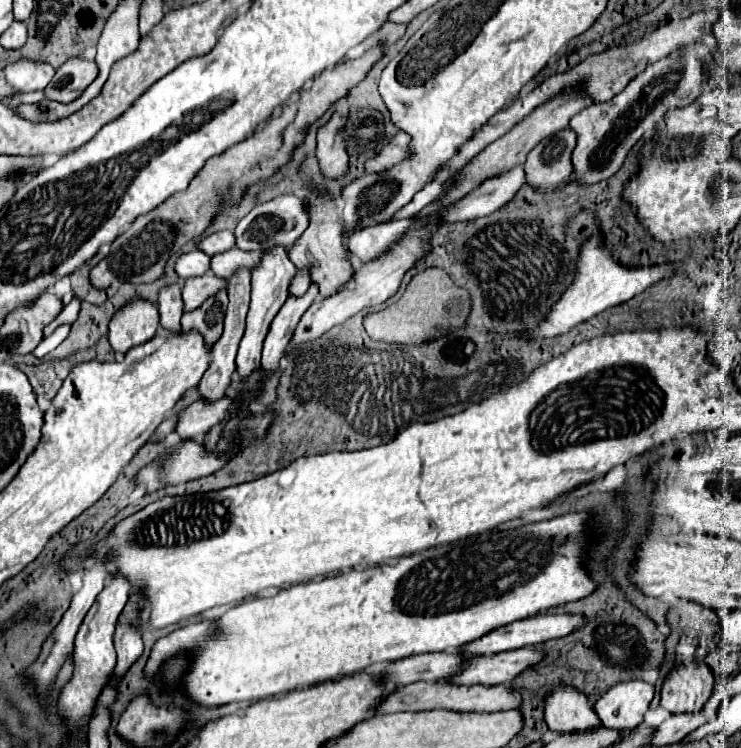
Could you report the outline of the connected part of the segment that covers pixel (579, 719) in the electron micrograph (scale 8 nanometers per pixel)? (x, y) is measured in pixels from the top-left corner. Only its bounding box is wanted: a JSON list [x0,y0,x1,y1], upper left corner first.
[544,686,600,732]

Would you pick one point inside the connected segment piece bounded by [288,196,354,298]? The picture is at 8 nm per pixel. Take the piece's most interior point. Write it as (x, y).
(320, 250)

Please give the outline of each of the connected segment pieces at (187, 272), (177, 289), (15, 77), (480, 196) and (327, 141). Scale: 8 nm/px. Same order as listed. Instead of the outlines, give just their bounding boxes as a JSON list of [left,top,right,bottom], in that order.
[[176,250,210,278],[158,284,184,332],[2,60,54,92],[442,166,524,224],[316,114,348,180]]

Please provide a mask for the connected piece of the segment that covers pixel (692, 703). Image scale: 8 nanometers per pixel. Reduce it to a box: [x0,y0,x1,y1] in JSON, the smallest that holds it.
[660,660,714,714]

